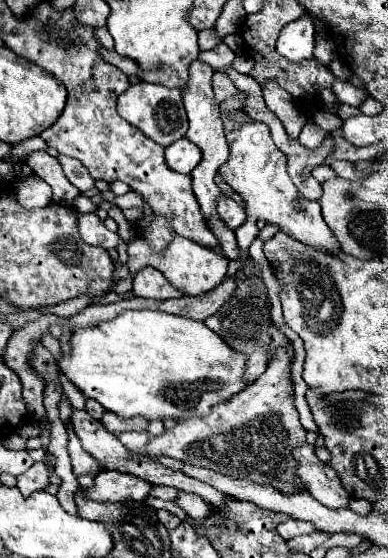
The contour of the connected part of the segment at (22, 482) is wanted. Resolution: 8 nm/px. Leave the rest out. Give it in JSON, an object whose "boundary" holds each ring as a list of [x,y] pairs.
{"boundary":[[[33,463],[29,467],[29,471],[25,471],[25,475],[17,475],[17,489],[23,495],[31,495],[35,491],[45,489],[45,485],[49,483],[49,469],[43,463]]]}

